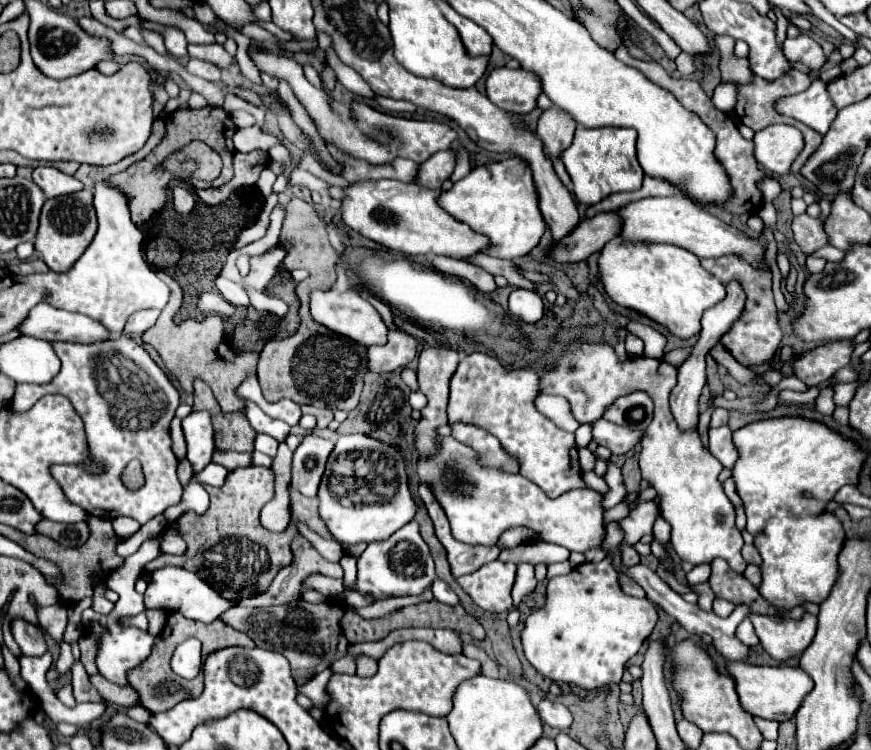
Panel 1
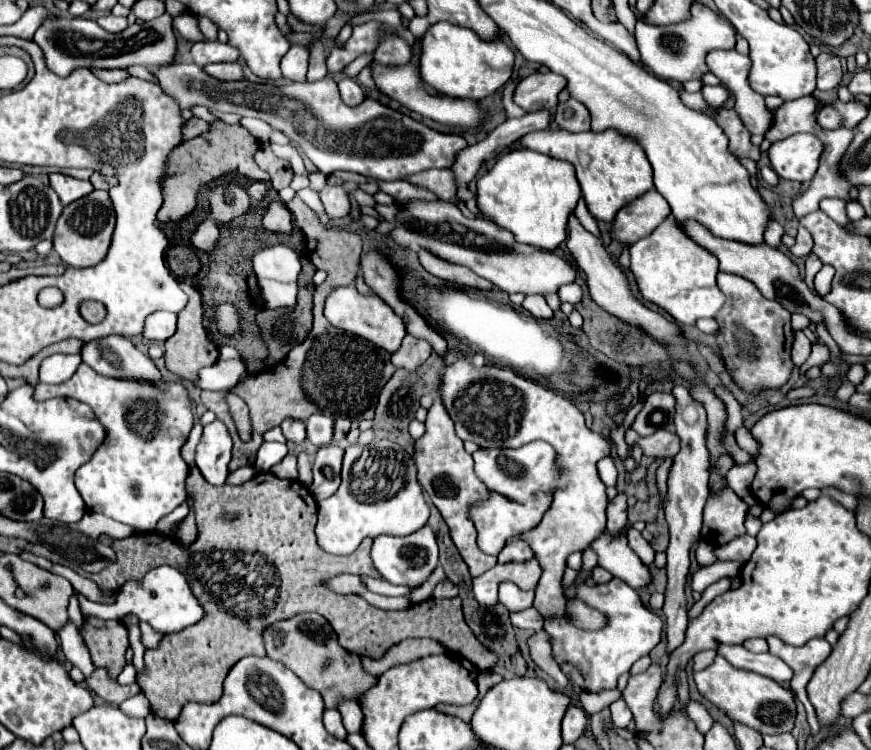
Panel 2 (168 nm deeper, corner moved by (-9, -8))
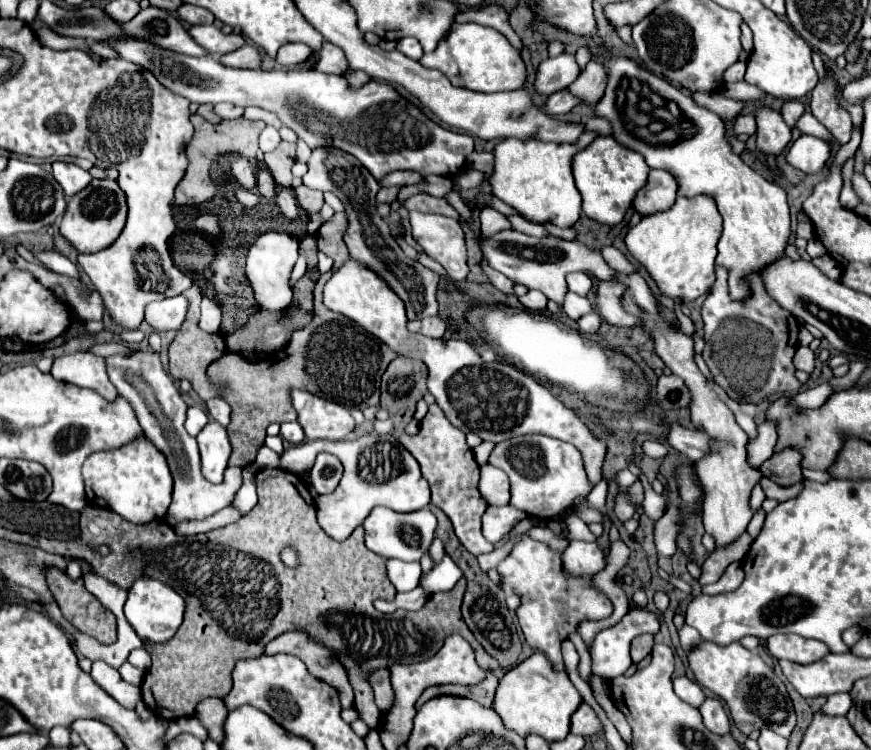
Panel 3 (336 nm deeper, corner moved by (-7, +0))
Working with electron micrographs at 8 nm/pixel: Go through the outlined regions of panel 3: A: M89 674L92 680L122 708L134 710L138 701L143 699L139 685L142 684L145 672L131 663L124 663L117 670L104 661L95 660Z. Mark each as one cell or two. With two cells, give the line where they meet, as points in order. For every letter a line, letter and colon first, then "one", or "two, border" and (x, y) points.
A: two, border (118, 670), (117, 672), (124, 680), (138, 686)

